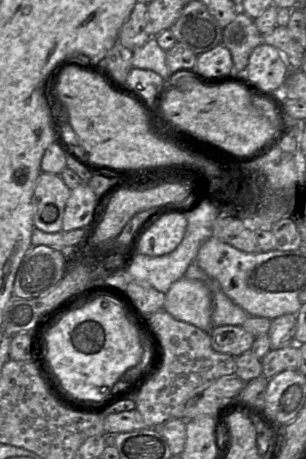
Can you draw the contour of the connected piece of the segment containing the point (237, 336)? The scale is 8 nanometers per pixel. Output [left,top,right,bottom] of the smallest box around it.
[210,325,255,357]

